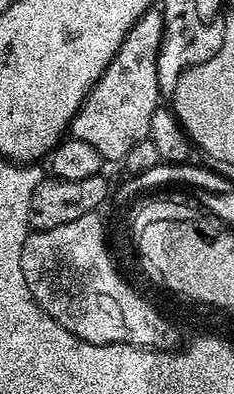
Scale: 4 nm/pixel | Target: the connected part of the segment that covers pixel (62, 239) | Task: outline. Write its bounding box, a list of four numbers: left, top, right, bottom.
[21,216,173,346]

